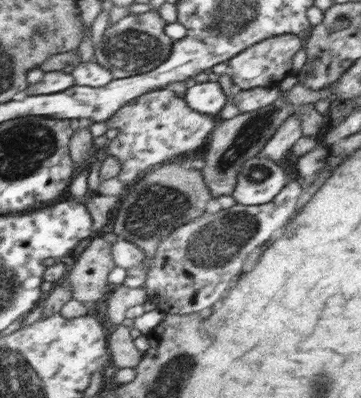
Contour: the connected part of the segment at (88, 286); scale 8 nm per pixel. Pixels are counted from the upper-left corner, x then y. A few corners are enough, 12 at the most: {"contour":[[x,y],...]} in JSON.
{"contour":[[112,243],[84,249],[67,280],[88,305],[111,293]]}

